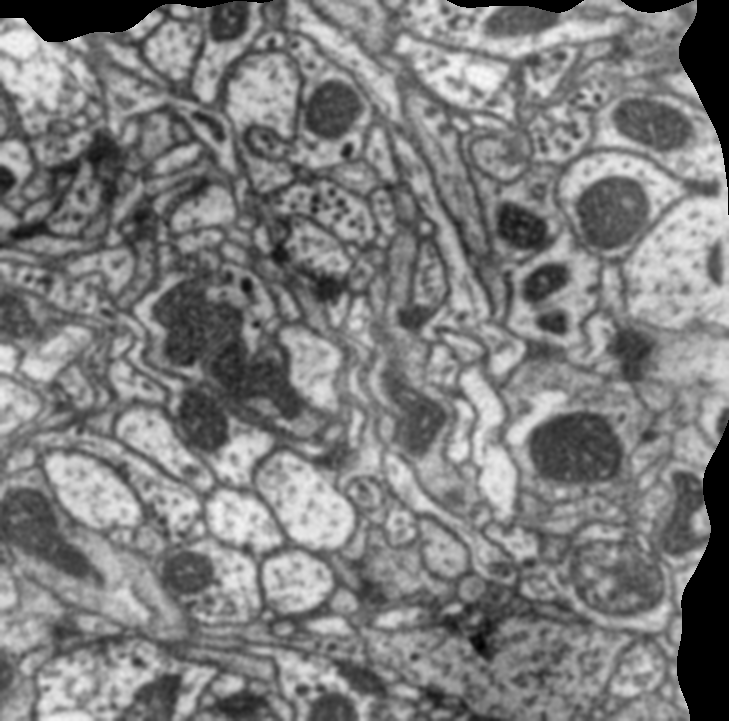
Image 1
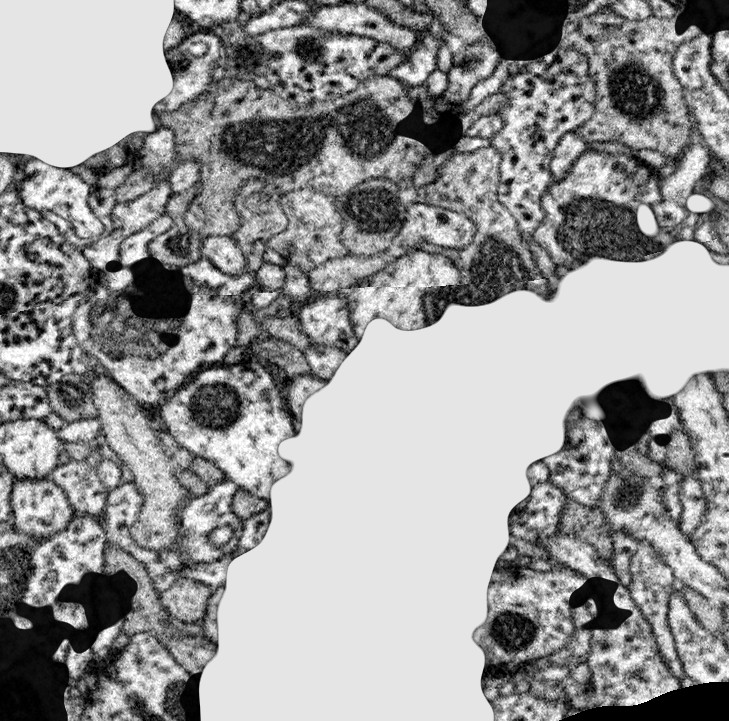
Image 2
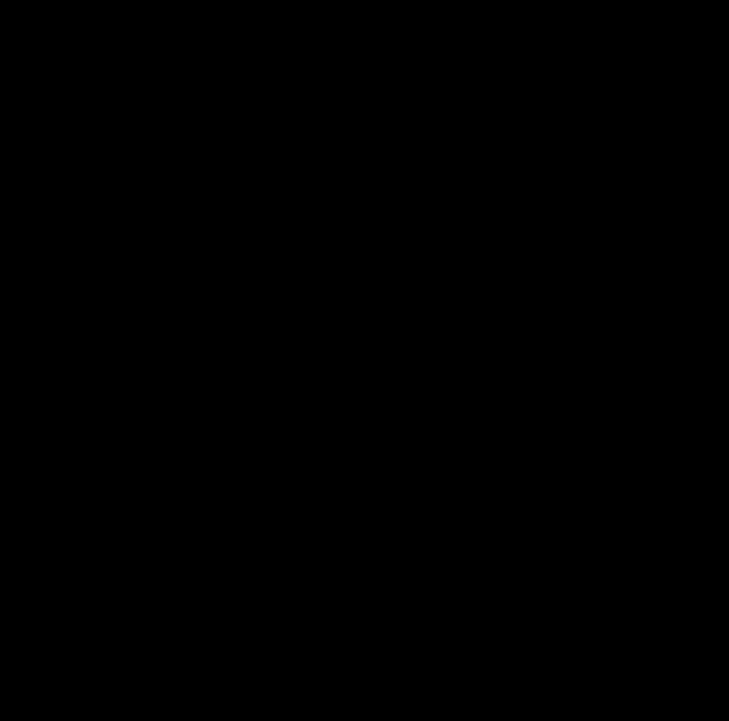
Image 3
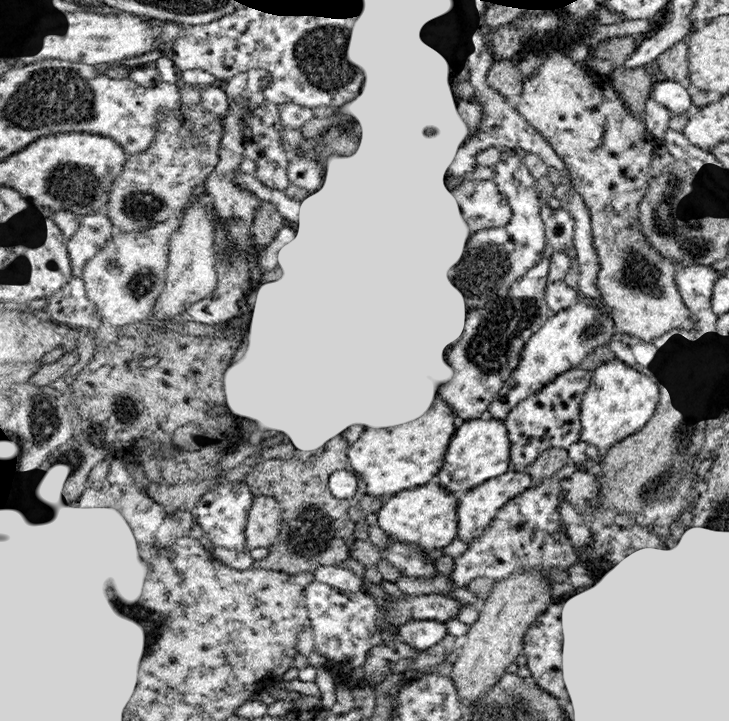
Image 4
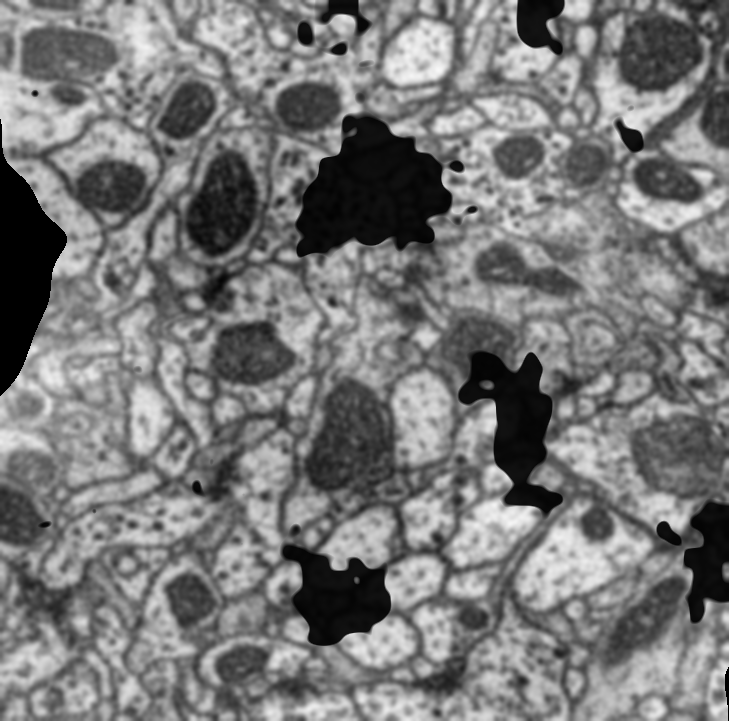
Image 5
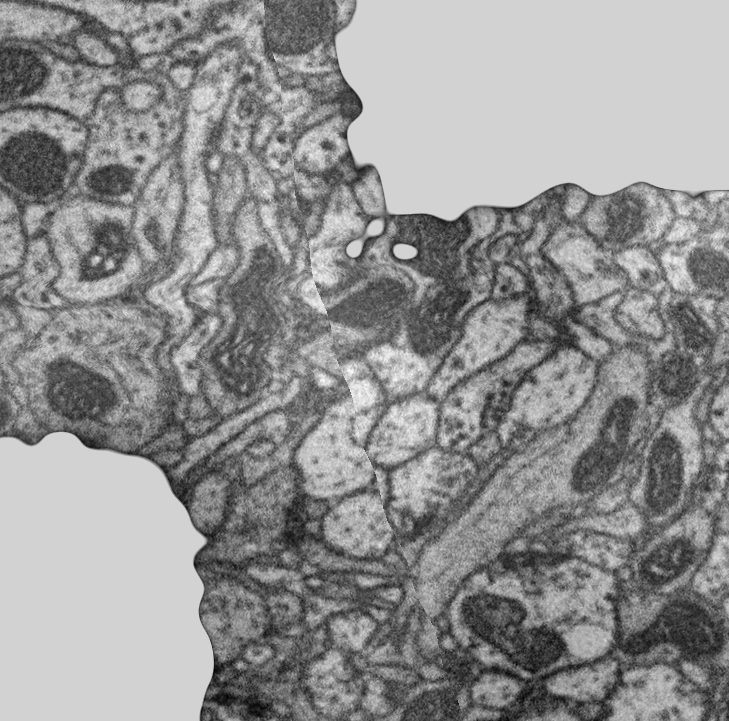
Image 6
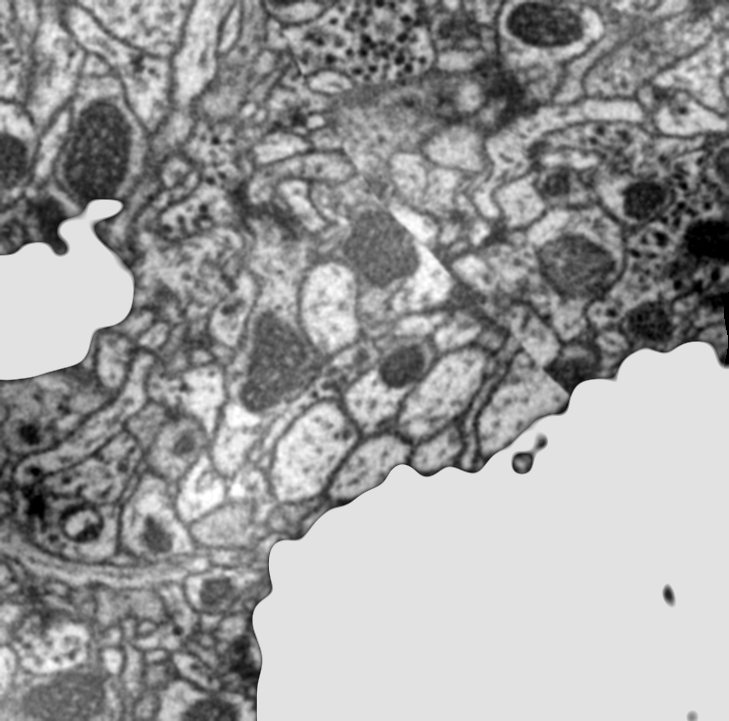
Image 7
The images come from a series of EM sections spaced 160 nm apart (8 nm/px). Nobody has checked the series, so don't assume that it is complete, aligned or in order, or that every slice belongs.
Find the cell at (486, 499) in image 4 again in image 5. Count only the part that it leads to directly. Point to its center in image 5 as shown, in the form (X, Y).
(448, 629)

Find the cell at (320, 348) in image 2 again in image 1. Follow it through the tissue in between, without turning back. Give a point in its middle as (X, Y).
(128, 386)

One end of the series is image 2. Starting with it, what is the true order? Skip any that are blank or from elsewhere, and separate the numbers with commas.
2, 5, 7, 1, 6, 4

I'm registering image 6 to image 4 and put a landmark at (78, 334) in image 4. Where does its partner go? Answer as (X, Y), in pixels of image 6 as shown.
(33, 314)

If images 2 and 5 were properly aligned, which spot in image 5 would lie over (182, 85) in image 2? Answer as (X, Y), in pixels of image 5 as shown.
(649, 198)

